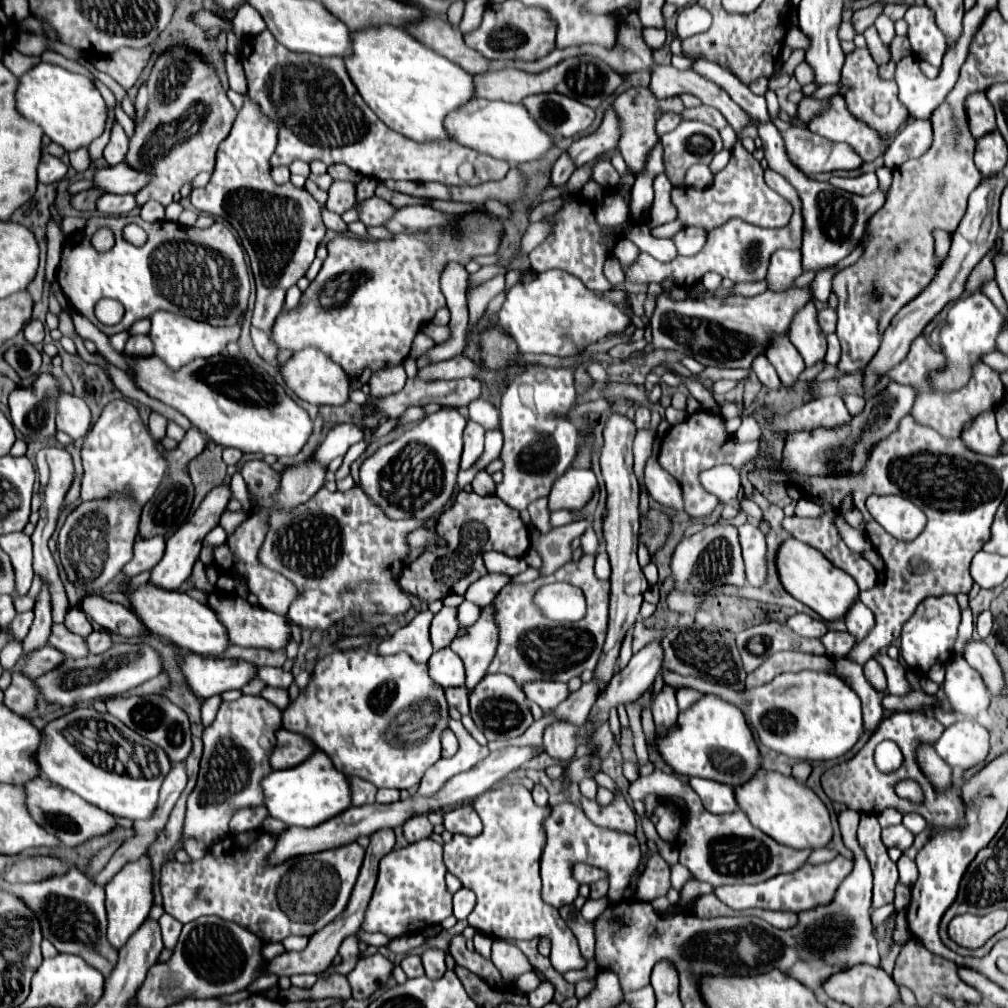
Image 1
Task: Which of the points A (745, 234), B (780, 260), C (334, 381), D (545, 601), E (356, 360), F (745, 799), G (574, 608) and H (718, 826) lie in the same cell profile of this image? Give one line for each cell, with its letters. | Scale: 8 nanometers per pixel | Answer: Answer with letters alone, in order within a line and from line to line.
A
B
C
D G
E
F
H

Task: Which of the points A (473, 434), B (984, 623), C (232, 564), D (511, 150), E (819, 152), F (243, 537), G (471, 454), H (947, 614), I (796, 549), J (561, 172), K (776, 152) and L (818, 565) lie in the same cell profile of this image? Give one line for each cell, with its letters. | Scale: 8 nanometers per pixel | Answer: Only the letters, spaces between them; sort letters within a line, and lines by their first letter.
A G
B
C F
D
E
H
I L
J
K

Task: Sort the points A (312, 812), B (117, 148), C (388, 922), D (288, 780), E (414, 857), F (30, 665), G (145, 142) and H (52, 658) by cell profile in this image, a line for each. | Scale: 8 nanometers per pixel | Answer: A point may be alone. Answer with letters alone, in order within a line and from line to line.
A D
B
C E
F H
G

